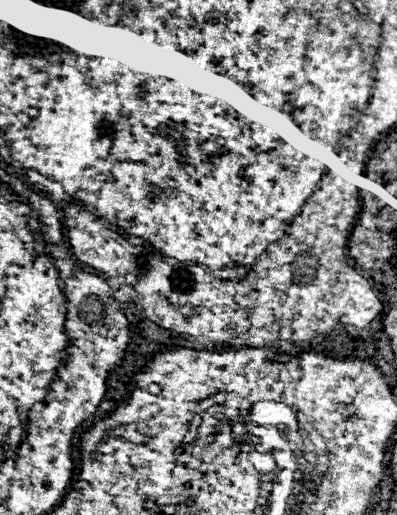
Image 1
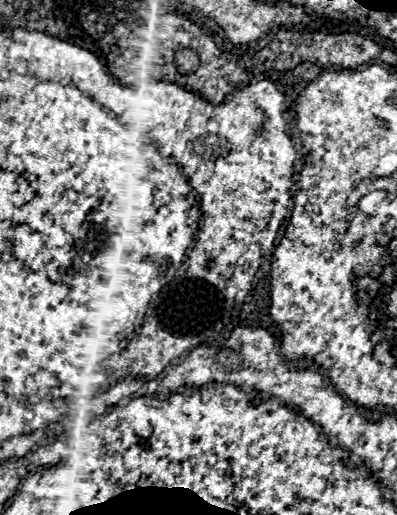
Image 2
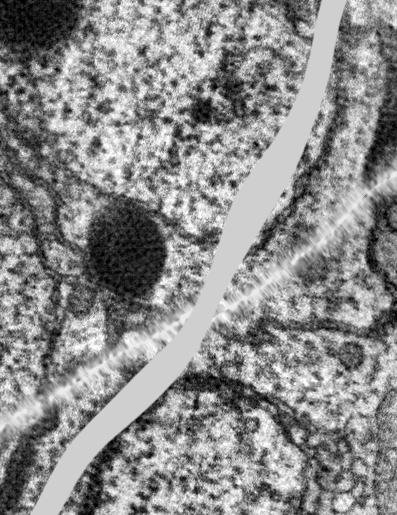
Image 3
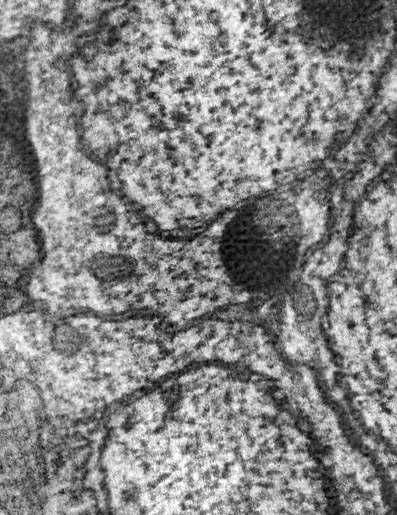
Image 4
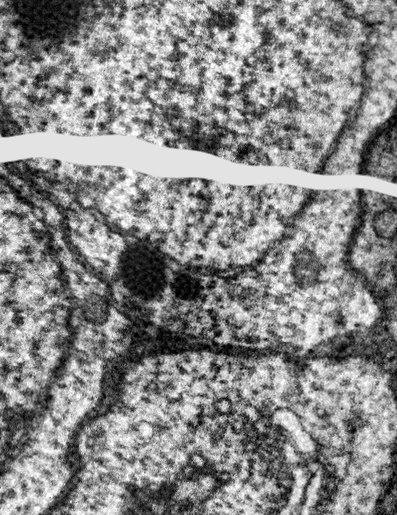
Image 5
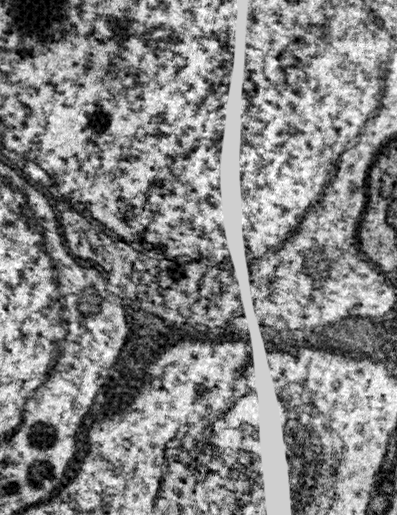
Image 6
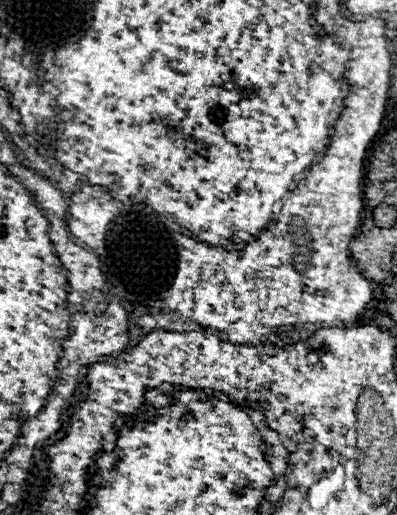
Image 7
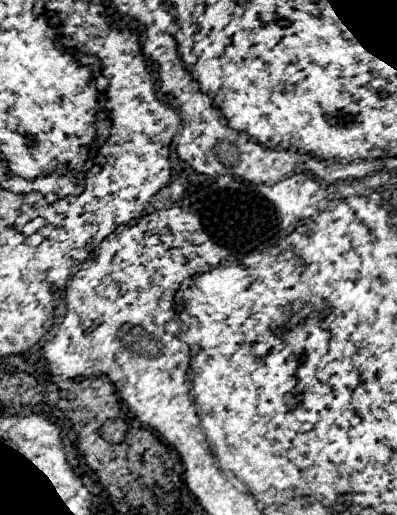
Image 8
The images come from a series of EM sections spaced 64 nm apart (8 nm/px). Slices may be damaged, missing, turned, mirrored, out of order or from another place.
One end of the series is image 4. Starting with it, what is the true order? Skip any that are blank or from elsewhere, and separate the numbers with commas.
4, 3, 7, 8, 2, 5, 1, 6

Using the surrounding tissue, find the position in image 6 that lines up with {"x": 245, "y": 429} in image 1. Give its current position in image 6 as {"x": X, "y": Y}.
{"x": 238, "y": 424}

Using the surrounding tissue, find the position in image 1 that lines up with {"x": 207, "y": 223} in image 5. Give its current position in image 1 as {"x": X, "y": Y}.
{"x": 206, "y": 214}

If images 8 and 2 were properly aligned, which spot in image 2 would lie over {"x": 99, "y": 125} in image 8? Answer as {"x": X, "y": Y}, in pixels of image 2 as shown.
{"x": 356, "y": 318}

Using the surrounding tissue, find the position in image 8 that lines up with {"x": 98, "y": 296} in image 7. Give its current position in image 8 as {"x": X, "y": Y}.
{"x": 231, "y": 160}

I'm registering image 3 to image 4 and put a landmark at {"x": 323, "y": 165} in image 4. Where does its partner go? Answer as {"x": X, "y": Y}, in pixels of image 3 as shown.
{"x": 62, "y": 168}

